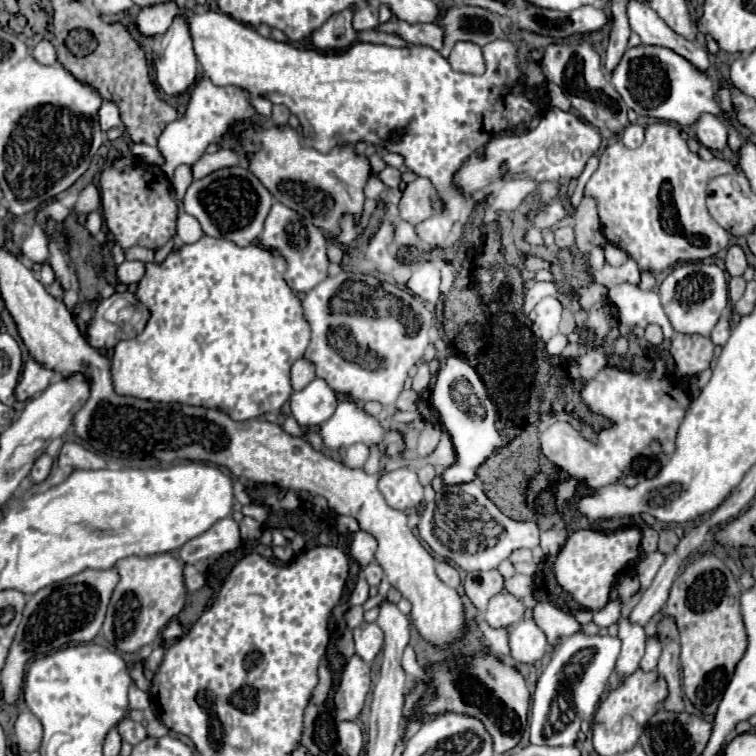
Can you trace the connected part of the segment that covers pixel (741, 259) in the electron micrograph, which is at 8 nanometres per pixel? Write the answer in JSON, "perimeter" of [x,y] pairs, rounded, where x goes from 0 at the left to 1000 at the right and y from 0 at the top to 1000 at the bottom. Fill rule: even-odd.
{"perimeter":[[[968,325],[960,336],[960,360],[966,365],[981,365],[987,354],[989,354],[989,347],[987,347],[984,331],[979,325]]]}

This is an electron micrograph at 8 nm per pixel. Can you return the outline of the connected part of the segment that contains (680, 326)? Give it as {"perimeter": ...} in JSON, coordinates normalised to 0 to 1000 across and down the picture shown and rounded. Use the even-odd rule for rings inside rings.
{"perimeter":[[[907,347],[892,352],[892,357],[870,378],[876,407],[889,426],[892,437],[899,442],[926,442],[939,444],[952,415],[963,405],[963,376],[960,362],[947,349]]]}

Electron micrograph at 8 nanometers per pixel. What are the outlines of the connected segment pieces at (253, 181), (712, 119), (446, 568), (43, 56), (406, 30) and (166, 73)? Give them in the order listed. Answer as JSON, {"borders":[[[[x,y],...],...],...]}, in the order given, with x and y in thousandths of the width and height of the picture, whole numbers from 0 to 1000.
{"borders":[[[[307,220],[280,228],[267,238],[254,238],[238,272],[265,294],[270,310],[280,315],[307,317],[315,325],[328,325],[347,307],[349,291],[360,275],[360,259],[328,222]]],[[[929,151],[918,164],[918,175],[921,175],[923,185],[939,198],[955,198],[963,190],[960,167],[944,151]]],[[[579,743],[577,746],[577,759],[595,778],[606,778],[608,775],[608,759],[606,759],[606,754],[601,749],[595,749],[593,743]]],[[[56,53],[45,61],[42,74],[53,82],[53,85],[71,85],[74,82],[74,63],[69,61],[69,56]]],[[[524,26],[524,29],[500,32],[497,40],[529,48],[540,58],[561,58],[577,66],[585,66],[587,61],[587,42],[585,42],[585,34],[579,32],[540,32],[534,26]]],[[[233,21],[212,50],[212,69],[204,79],[206,108],[220,124],[241,124],[259,106],[262,79],[251,53],[246,21]]]]}

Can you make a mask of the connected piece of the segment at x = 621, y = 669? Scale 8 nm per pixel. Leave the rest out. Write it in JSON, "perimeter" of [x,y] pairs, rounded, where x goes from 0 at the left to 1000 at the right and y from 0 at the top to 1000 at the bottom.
{"perimeter":[[[825,817],[817,831],[817,844],[823,849],[820,868],[815,873],[815,889],[820,894],[836,892],[852,868],[852,852],[854,852],[854,839],[847,825],[833,823],[833,817]]]}

